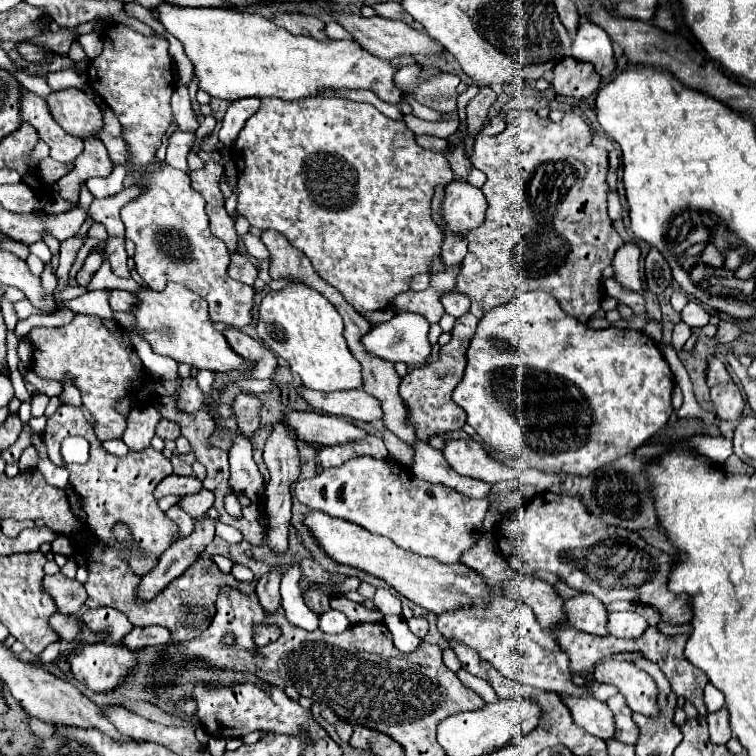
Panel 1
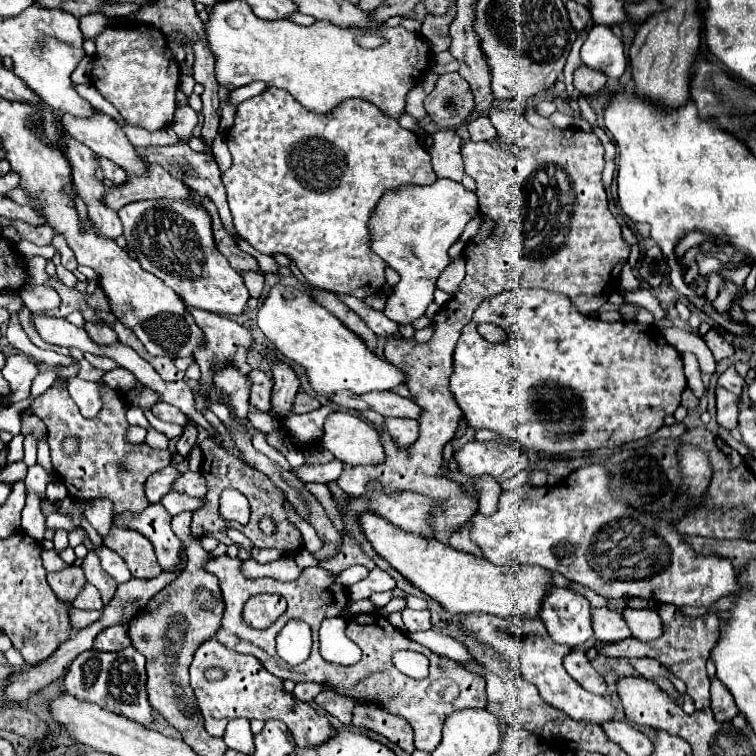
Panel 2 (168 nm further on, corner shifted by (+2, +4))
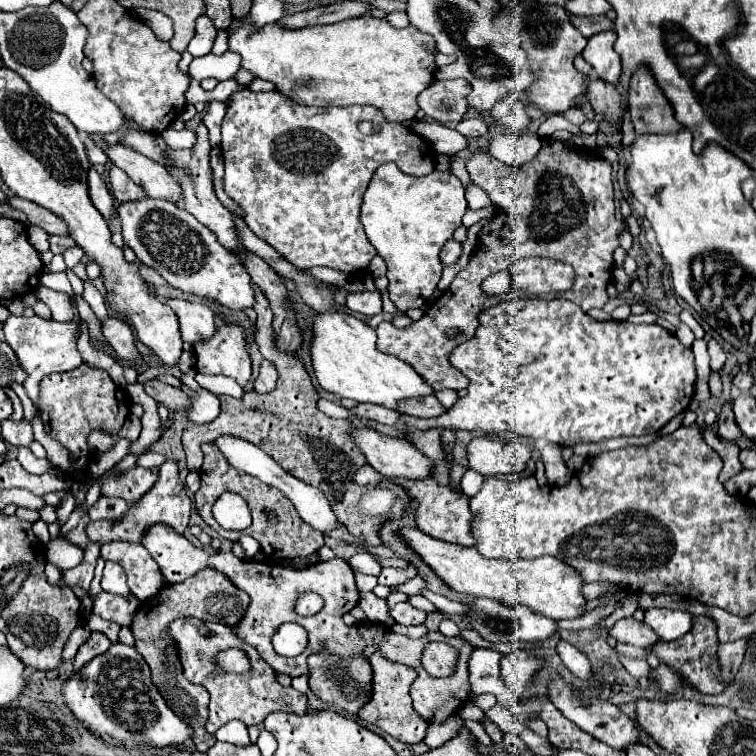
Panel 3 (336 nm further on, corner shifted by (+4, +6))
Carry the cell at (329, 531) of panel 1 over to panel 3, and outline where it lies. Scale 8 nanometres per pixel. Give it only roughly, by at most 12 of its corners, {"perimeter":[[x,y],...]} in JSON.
{"perimeter":[[397,534],[457,594],[553,620],[585,606],[553,556],[487,560],[475,548]]}

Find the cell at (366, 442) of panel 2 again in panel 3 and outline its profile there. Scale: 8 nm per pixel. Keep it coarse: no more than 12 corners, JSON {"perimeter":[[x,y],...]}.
{"perimeter":[[351,428],[383,476],[423,480],[431,460],[407,440]]}

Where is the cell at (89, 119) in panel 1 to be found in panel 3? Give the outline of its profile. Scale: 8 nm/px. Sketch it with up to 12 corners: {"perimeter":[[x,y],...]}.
{"perimeter":[[91,138],[149,198],[179,204],[179,184],[161,164],[127,148]]}

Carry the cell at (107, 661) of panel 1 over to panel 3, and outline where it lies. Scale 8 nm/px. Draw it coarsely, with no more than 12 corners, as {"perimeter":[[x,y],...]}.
{"perimeter":[[135,646],[63,682],[77,720],[119,744],[175,746],[191,728]]}

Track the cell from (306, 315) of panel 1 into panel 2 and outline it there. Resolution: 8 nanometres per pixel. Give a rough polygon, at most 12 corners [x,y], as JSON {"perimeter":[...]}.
{"perimeter":[[273,286],[257,324],[311,388],[359,396],[405,384],[337,316]]}

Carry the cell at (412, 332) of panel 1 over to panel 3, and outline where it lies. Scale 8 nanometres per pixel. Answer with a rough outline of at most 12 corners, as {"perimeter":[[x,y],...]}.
{"perimeter":[[375,170],[361,206],[399,312],[441,280],[461,226],[451,172]]}

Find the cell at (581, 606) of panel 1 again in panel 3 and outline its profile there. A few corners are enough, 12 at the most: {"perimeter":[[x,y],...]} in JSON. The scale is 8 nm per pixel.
{"perimeter":[[633,616],[617,620],[609,636],[617,642],[649,648],[655,632]]}

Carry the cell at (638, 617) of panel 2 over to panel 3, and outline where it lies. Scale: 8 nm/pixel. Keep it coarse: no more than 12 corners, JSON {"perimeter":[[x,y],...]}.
{"perimeter":[[669,608],[645,610],[659,640],[677,640],[691,628],[691,614]]}

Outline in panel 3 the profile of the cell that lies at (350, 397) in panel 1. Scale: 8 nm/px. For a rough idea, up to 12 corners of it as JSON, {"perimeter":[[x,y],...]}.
{"perimeter":[[431,394],[403,400],[397,412],[435,418],[445,408]]}

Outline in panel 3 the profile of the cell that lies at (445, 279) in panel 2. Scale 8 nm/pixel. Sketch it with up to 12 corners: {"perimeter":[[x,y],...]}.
{"perimeter":[[449,240],[440,253],[443,266],[453,266],[462,245]]}

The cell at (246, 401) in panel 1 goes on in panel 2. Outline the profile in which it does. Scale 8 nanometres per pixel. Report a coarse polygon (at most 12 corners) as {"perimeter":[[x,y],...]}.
{"perimeter":[[251,370],[251,404],[263,412],[271,408],[273,378]]}

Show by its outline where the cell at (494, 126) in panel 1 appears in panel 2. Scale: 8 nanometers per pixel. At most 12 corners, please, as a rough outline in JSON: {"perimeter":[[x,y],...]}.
{"perimeter":[[487,116],[469,122],[471,140],[489,140],[497,132]]}

